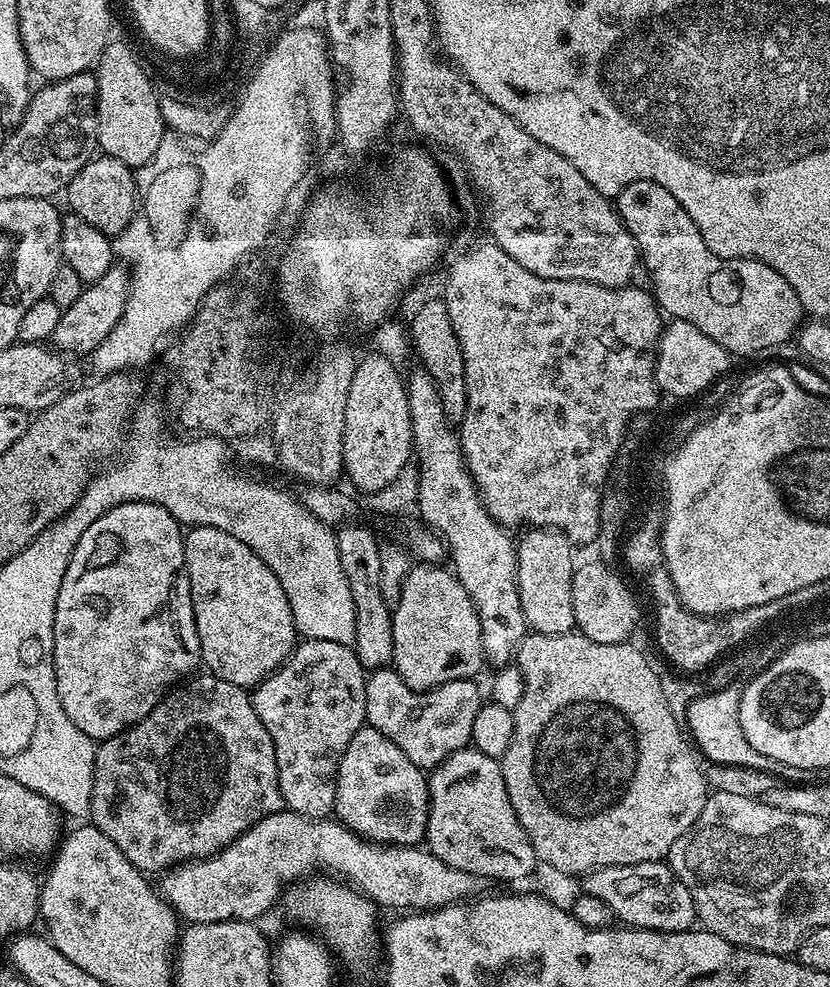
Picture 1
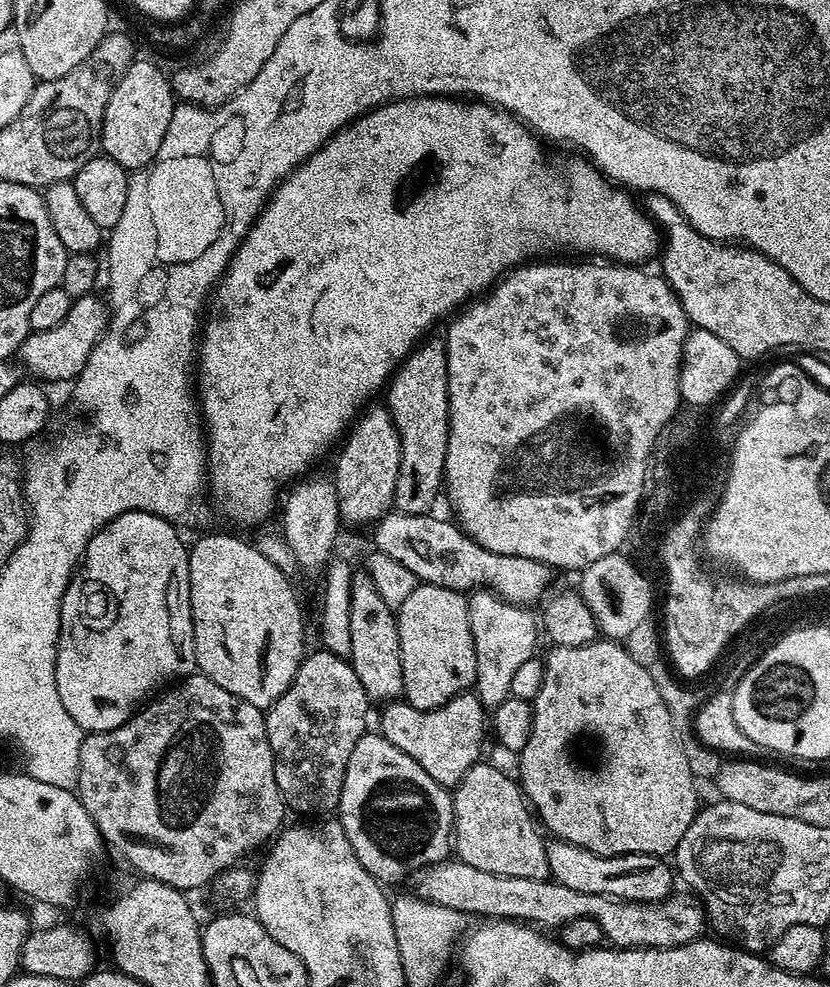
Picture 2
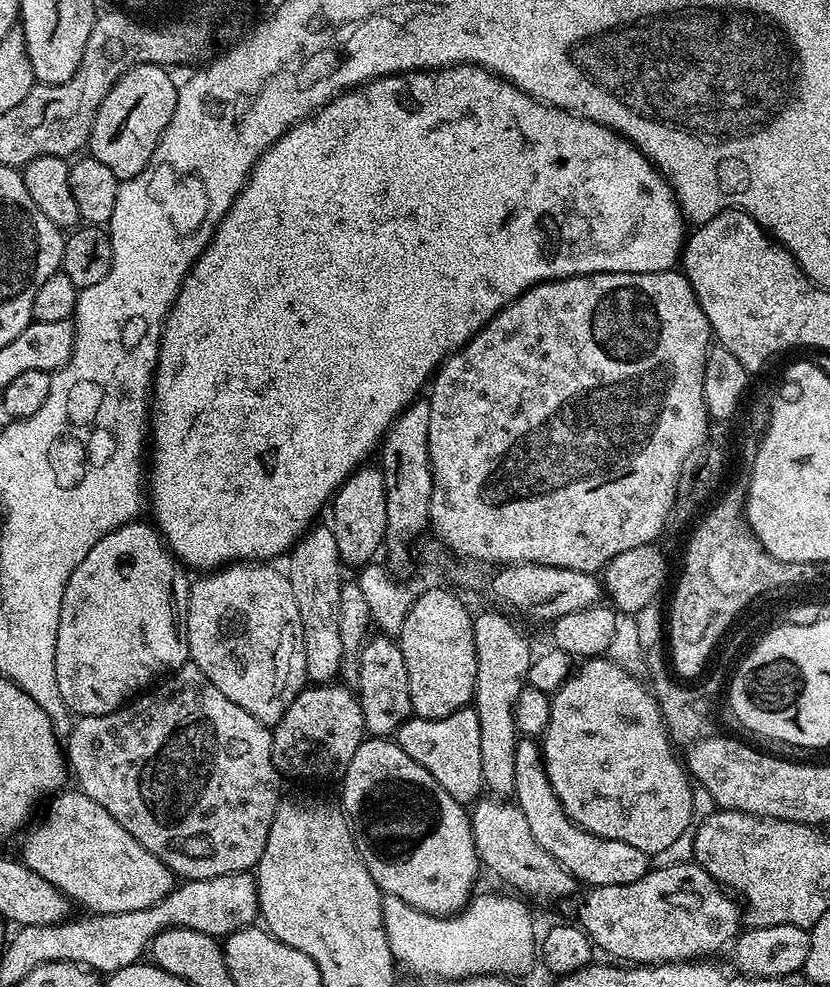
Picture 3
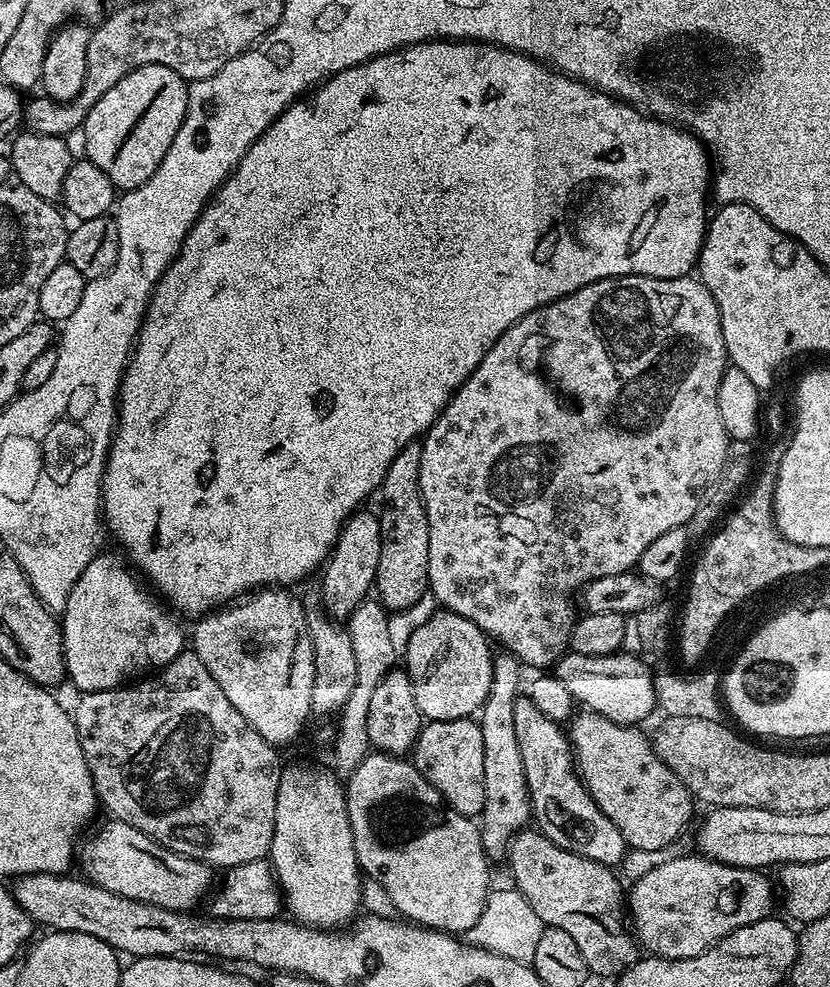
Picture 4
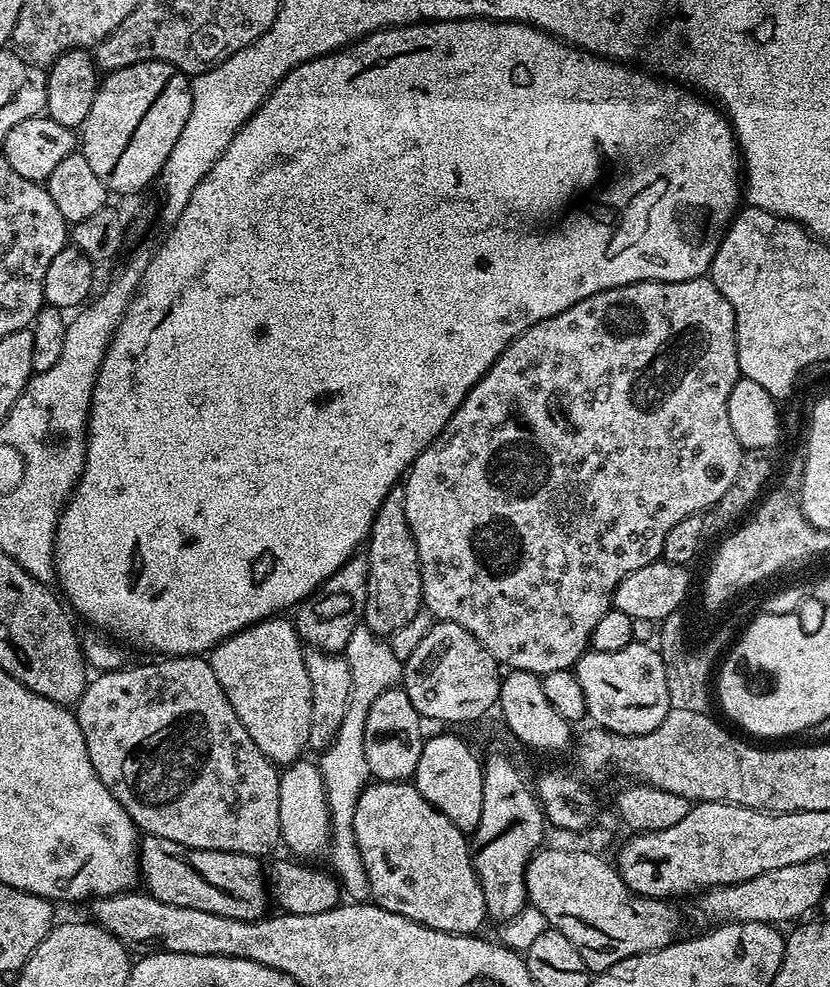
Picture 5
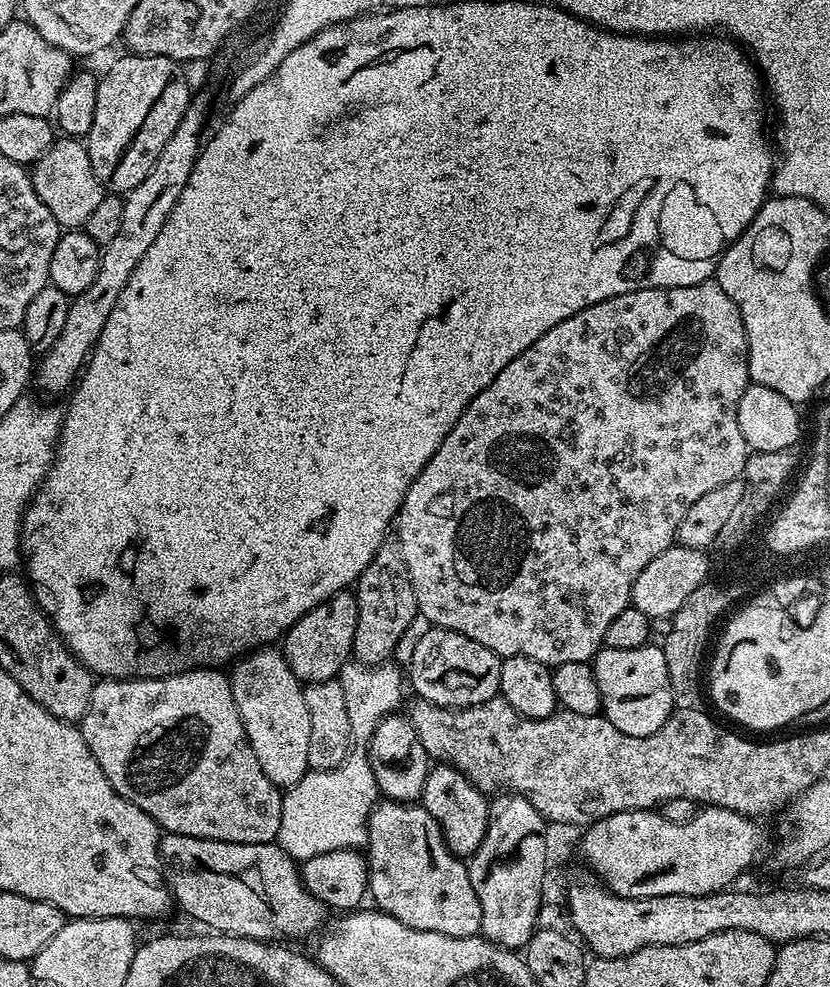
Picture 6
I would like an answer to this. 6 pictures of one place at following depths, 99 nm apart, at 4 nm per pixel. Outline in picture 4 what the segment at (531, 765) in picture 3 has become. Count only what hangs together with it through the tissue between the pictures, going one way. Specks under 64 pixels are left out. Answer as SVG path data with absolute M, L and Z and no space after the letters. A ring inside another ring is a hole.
M527 694L517 696L514 702L514 731L518 734L518 750L522 750L522 766L526 766L526 786L530 790L530 802L532 803L532 820L539 832L550 842L557 844L562 850L570 850L582 858L590 858L599 864L616 866L616 863L626 853L626 845L622 834L618 834L618 826L598 810L594 798L586 790L579 772L576 771L576 761L572 750L572 741L569 733L564 732L559 723L546 718L538 706Z

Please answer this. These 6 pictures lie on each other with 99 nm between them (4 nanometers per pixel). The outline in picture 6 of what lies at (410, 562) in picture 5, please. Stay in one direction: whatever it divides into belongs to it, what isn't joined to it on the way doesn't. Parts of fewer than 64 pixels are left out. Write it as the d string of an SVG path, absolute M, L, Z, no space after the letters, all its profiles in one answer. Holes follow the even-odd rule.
M385 542L374 554L370 566L354 585L358 606L358 620L354 630L352 656L362 664L382 664L393 659L398 638L402 638L406 626L418 614L414 586L406 570L406 562L400 553L399 543Z

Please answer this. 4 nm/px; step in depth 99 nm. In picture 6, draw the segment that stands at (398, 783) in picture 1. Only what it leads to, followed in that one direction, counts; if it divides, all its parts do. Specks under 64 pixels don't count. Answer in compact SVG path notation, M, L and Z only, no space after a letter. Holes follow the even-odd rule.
M393 800L377 803L368 819L368 892L376 899L375 907L381 912L398 918L414 930L426 930L450 938L466 938L480 932L482 906L478 906L478 894L470 886L467 863L446 846L438 822L419 803L396 804Z

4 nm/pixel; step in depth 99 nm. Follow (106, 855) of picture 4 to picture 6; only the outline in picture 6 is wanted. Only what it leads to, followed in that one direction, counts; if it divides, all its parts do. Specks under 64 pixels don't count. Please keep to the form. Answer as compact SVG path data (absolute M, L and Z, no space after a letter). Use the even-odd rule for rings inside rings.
M169 832L161 835L160 838L160 858L162 867L166 873L168 881L168 888L172 892L172 898L175 907L181 908L188 916L193 916L200 924L205 924L205 929L211 930L216 934L223 934L225 936L241 936L247 940L262 940L265 942L276 942L281 938L280 936L308 936L319 933L325 927L326 909L324 903L318 898L314 898L314 894L310 894L310 890L306 890L306 886L300 877L300 869L297 861L293 860L291 856L284 853L280 845L273 842L271 844L243 844L242 842L218 842L217 840L207 840L206 838L190 838L186 834L174 834Z

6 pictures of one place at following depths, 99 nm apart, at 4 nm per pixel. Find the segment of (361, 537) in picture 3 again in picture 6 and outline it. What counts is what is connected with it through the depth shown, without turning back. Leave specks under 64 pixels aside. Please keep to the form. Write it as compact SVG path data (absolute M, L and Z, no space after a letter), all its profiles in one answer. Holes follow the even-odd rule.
M348 590L326 598L326 602L302 614L296 625L288 629L282 637L282 651L293 674L305 685L337 679L342 666L348 663L352 656L357 620L356 598Z

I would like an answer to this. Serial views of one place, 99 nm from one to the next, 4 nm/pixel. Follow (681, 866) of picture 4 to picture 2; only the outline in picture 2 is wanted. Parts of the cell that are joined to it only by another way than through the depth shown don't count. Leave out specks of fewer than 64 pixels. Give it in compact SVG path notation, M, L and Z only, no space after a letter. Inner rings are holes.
M449 858L440 864L419 868L412 873L410 883L416 887L413 888L415 895L421 899L474 918L503 918L527 922L544 930L556 930L567 920L589 916L598 922L598 926L602 926L605 941L617 948L673 948L701 939L705 935L704 928L706 929L704 906L692 894L669 894L665 900L657 900L655 904L641 904L634 900L582 894L578 890L570 890L570 886L557 884L551 878L514 878L506 874L494 874L490 870L477 870L475 866L458 858Z

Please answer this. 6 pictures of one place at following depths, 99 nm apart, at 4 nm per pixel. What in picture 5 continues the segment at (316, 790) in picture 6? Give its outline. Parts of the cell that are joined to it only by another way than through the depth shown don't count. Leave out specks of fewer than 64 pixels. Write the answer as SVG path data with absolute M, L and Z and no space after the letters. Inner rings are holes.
M359 627L350 634L350 642L346 642L342 653L344 661L350 666L350 702L346 706L346 714L342 718L342 726L338 726L338 734L334 742L319 753L318 763L322 782L326 786L328 809L332 819L330 837L330 853L332 852L331 871L334 873L343 895L352 902L364 902L372 895L368 871L362 862L362 854L358 850L358 842L354 838L354 810L358 810L358 798L362 790L370 783L370 773L366 766L366 714L370 714L370 706L374 706L378 694L386 694L386 690L397 687L404 678L404 661L394 654L391 643L383 636L376 636L366 627Z

